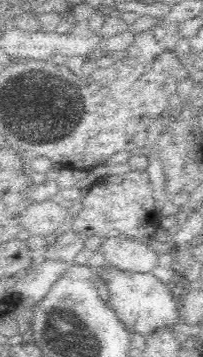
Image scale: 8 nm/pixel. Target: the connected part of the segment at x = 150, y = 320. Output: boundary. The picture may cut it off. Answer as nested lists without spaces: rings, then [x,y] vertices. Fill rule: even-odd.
[[[99,269],[101,275],[109,281],[109,305],[115,307],[117,315],[121,320],[121,324],[125,329],[139,333],[141,337],[149,337],[151,333],[159,331],[159,329],[171,329],[177,319],[179,319],[179,311],[177,305],[171,297],[172,289],[161,282],[154,274],[147,272],[125,272],[113,271],[109,269],[109,273],[103,273],[103,269]]]

